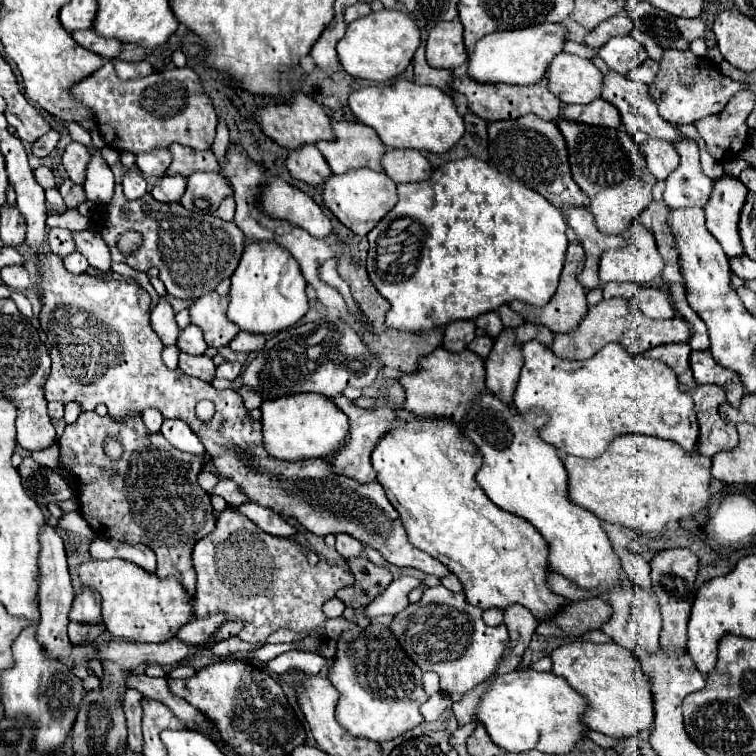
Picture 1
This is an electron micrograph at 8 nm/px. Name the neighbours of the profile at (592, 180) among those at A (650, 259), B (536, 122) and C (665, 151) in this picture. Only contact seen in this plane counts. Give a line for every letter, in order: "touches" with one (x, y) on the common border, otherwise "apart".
A: touches (630, 226)
B: touches (569, 164)
C: touches (646, 164)

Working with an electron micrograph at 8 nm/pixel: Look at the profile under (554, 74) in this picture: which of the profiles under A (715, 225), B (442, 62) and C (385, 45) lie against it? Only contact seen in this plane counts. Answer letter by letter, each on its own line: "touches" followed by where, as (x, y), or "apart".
A: apart
B: apart
C: apart

